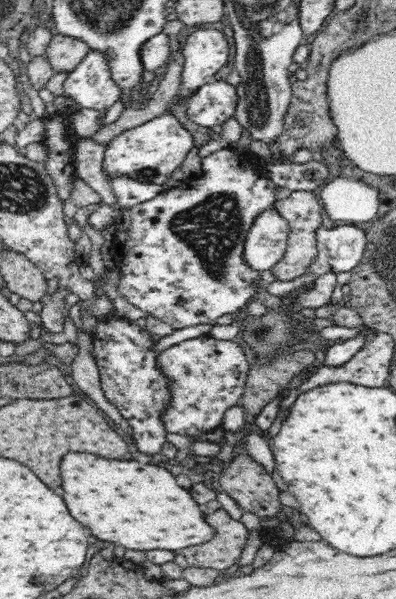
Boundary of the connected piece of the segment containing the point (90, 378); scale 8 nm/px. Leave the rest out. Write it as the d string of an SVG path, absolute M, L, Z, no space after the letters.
M79 330L76 344L79 347L79 353L72 363L74 383L77 383L86 397L91 398L97 404L107 418L113 420L117 426L125 427L126 419L121 416L117 406L108 401L101 388L101 372L93 357L92 336Z

